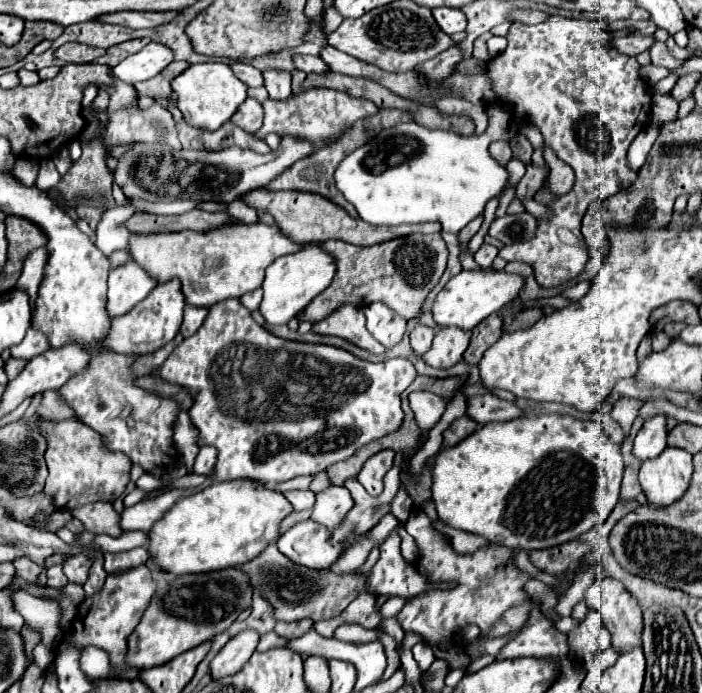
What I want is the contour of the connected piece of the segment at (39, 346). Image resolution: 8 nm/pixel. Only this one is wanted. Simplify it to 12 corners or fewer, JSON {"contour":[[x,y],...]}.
{"contour":[[30,327],[24,341],[14,345],[12,357],[32,359],[50,349],[40,329]]}

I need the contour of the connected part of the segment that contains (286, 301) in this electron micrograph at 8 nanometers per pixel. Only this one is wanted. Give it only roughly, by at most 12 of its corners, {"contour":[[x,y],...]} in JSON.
{"contour":[[320,243],[278,257],[260,313],[284,325],[322,293],[336,259]]}

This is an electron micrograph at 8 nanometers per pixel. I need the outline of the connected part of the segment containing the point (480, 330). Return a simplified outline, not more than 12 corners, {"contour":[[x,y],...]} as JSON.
{"contour":[[494,313],[474,327],[464,353],[476,365],[482,353],[502,335],[502,317]]}

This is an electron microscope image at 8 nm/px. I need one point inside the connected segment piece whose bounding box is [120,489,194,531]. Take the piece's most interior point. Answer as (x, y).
(143, 515)

